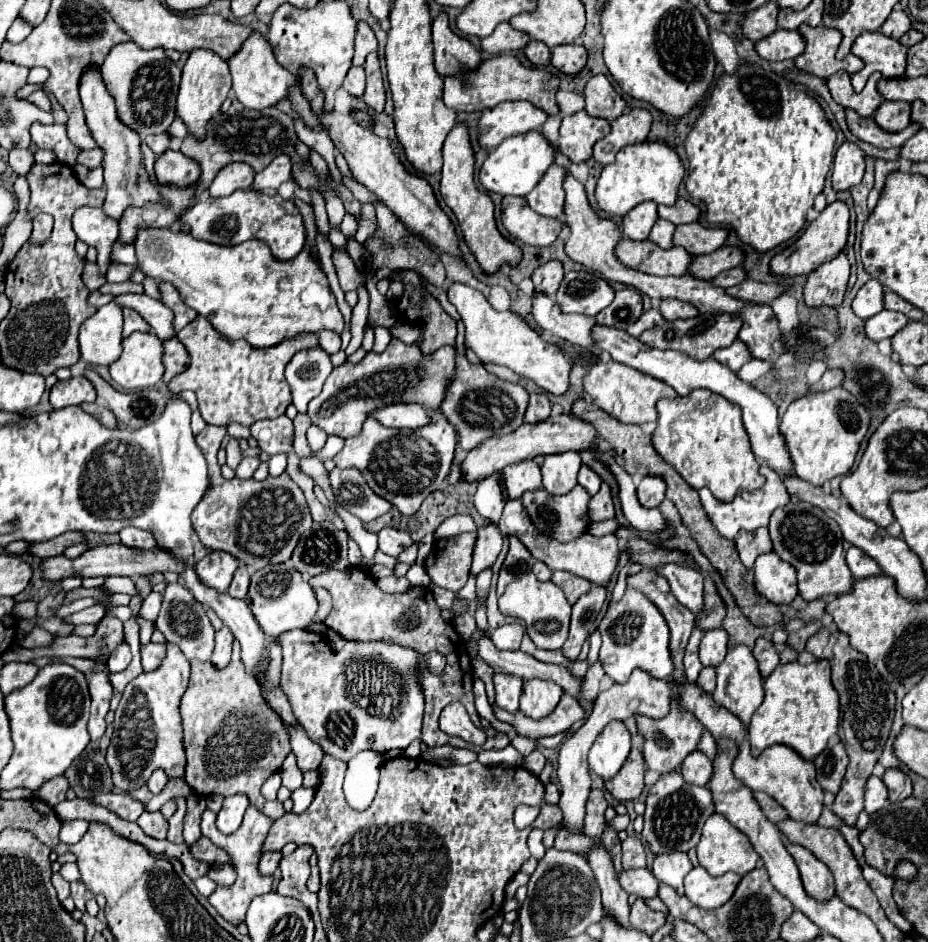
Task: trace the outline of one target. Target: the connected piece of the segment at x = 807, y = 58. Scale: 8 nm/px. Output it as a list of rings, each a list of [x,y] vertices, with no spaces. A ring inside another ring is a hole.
[[[801,24],[799,32],[807,40],[807,48],[801,56],[795,58],[797,68],[817,74],[821,78],[829,78],[831,74],[845,70],[849,74],[859,72],[863,68],[863,60],[855,54],[847,54],[843,60],[835,58],[837,46],[841,44],[841,32],[831,28],[811,28],[809,24]]]

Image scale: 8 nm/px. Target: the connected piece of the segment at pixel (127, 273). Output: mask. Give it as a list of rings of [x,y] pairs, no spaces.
[[[109,264],[109,270],[107,270],[107,282],[125,282],[125,280],[131,280],[131,274],[135,272],[135,266],[129,266],[129,264]]]

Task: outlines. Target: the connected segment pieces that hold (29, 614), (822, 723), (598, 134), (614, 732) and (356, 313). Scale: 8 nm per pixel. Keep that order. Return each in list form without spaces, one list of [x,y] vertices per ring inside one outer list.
[[[33,600],[15,603],[13,614],[23,619],[33,618],[37,615],[37,603]]]
[[[815,660],[811,664],[779,664],[765,680],[765,700],[755,710],[749,722],[749,742],[753,756],[759,756],[773,744],[791,746],[805,760],[815,760],[825,748],[831,736],[837,734],[839,724],[839,696],[831,688],[831,664]]]
[[[585,110],[565,116],[559,130],[557,148],[571,162],[585,162],[593,154],[593,144],[611,132],[609,126],[611,124],[607,120],[587,116]]]
[[[609,722],[589,750],[589,768],[603,780],[611,780],[631,750],[631,734],[623,722]]]
[[[360,284],[356,289],[358,294],[358,302],[352,311],[351,319],[351,341],[345,350],[346,357],[356,352],[361,347],[364,337],[364,327],[367,324],[367,317],[369,313],[369,294],[365,284]]]

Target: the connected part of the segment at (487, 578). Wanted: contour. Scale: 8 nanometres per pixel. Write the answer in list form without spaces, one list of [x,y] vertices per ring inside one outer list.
[[[485,568],[479,576],[477,576],[477,598],[485,598],[489,592],[489,582],[491,582],[491,568]]]

